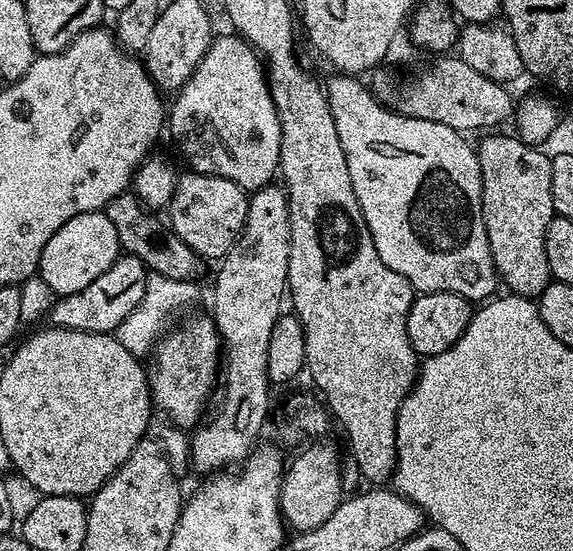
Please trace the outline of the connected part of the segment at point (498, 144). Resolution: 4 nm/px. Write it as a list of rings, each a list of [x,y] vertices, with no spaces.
[[[489,134],[482,144],[476,145],[477,157],[479,158],[479,170],[481,171],[481,213],[483,214],[483,222],[485,223],[485,229],[487,230],[487,242],[489,243],[489,249],[491,250],[491,258],[493,259],[493,265],[497,271],[500,283],[505,284],[510,293],[515,296],[528,296],[530,298],[540,297],[541,292],[545,287],[551,283],[551,277],[549,275],[549,267],[547,266],[547,248],[545,246],[545,239],[547,238],[547,226],[552,222],[555,215],[553,210],[553,199],[551,198],[551,156],[550,153],[541,151],[540,147],[525,144],[524,141],[517,138],[516,135],[510,134],[510,136],[493,136],[497,134]]]

